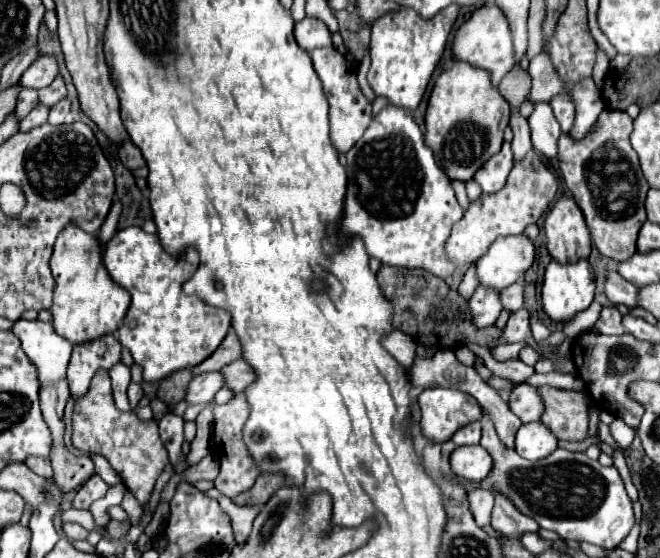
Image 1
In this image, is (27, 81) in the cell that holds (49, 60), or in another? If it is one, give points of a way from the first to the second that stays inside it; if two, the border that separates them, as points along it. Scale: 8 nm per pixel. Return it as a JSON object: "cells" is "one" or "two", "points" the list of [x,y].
{"cells":"one","points":[[39,67]]}

